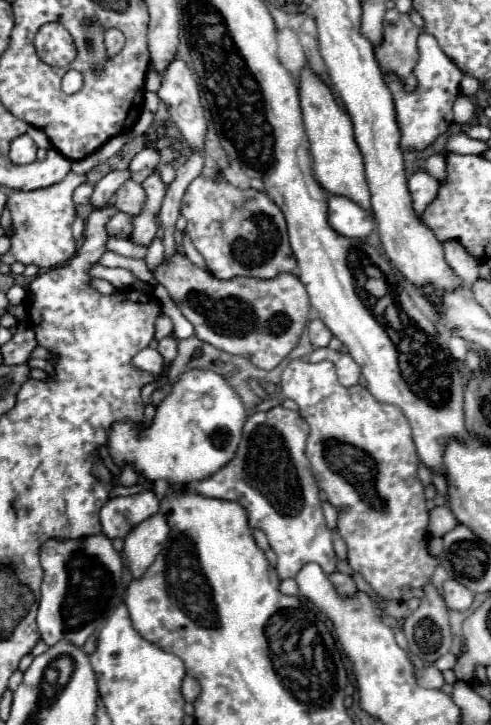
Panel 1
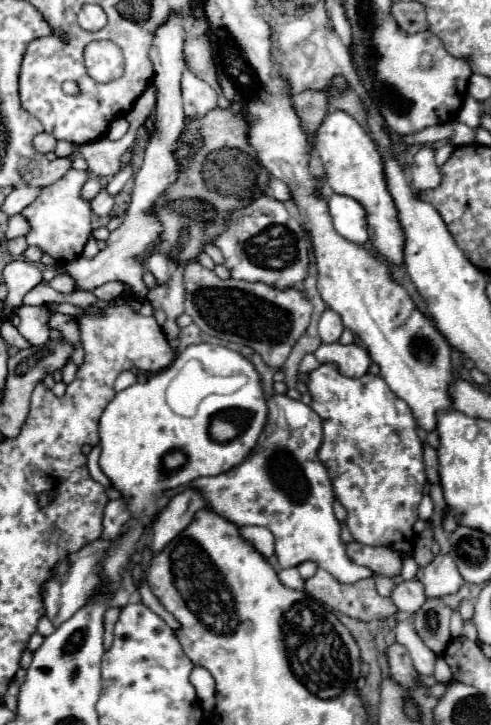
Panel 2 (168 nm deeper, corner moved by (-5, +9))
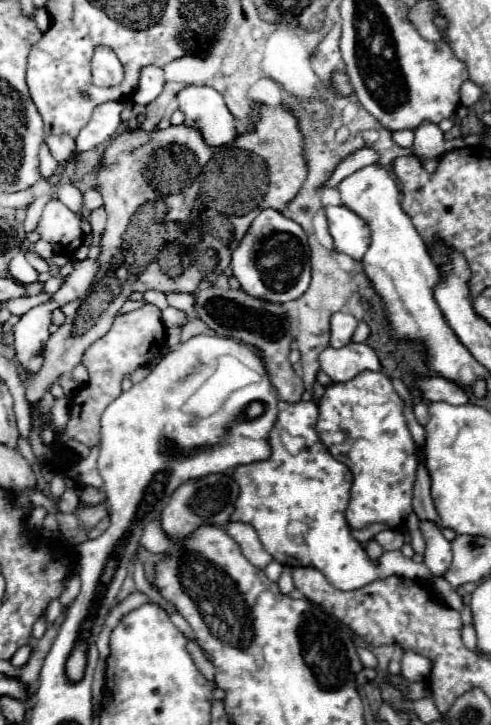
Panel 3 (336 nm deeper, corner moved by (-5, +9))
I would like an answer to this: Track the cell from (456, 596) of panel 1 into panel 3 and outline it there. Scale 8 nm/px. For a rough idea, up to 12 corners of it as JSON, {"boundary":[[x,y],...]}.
{"boundary":[[420,522],[424,564],[442,578],[452,564],[450,542],[432,522]]}

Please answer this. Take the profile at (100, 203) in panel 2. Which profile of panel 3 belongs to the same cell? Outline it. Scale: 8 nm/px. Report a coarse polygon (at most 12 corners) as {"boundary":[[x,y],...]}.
{"boundary":[[96,208],[90,212],[94,244],[100,242],[100,234],[106,226],[106,210]]}

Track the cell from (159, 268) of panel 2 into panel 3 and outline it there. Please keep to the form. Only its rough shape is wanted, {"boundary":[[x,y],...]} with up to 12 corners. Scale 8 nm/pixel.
{"boundary":[[168,292],[168,304],[192,316],[194,294]]}

